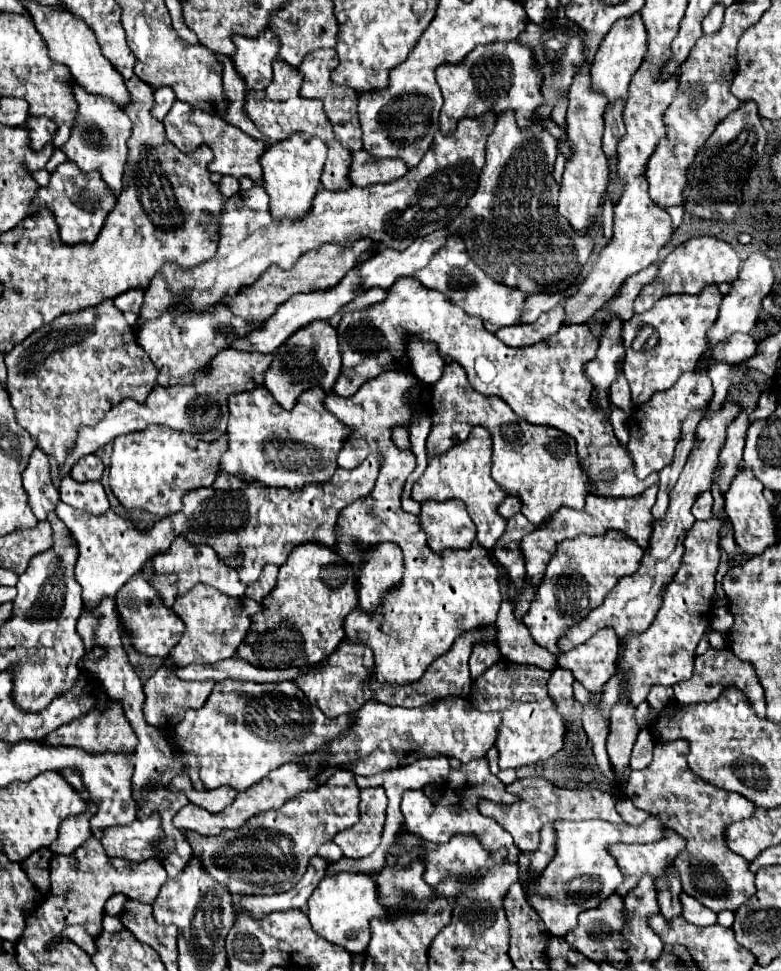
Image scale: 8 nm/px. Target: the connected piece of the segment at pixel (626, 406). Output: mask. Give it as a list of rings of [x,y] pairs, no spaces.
[[[619,373],[617,381],[611,385],[611,403],[615,407],[619,407],[621,411],[629,413],[631,409],[635,409],[635,403],[631,403],[631,393],[629,393],[629,385],[623,373]]]

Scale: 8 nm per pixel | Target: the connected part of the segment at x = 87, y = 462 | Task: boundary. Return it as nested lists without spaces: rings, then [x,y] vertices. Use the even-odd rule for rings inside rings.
[[[85,455],[83,459],[79,459],[79,463],[75,463],[75,467],[71,469],[71,477],[75,481],[91,481],[91,479],[101,479],[103,473],[103,461],[97,455]]]

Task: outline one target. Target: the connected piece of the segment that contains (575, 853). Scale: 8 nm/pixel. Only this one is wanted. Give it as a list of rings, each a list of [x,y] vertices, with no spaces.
[[[649,815],[645,823],[633,827],[629,823],[611,823],[603,819],[589,819],[589,821],[557,821],[557,853],[553,861],[547,865],[547,869],[541,873],[539,879],[529,887],[529,903],[543,919],[545,927],[551,935],[563,937],[567,931],[573,931],[577,927],[577,915],[597,907],[603,903],[611,893],[615,893],[615,887],[623,883],[623,873],[619,871],[619,865],[615,863],[615,857],[609,855],[609,847],[615,843],[655,843],[659,839],[665,839],[667,827],[663,827],[661,819],[655,819],[655,815]]]

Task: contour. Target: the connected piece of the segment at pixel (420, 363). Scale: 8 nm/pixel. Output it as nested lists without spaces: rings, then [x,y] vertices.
[[[411,337],[407,343],[407,357],[411,359],[411,371],[417,379],[427,385],[435,385],[439,381],[445,361],[437,353],[437,347],[433,347],[433,343],[425,343],[417,337]]]

